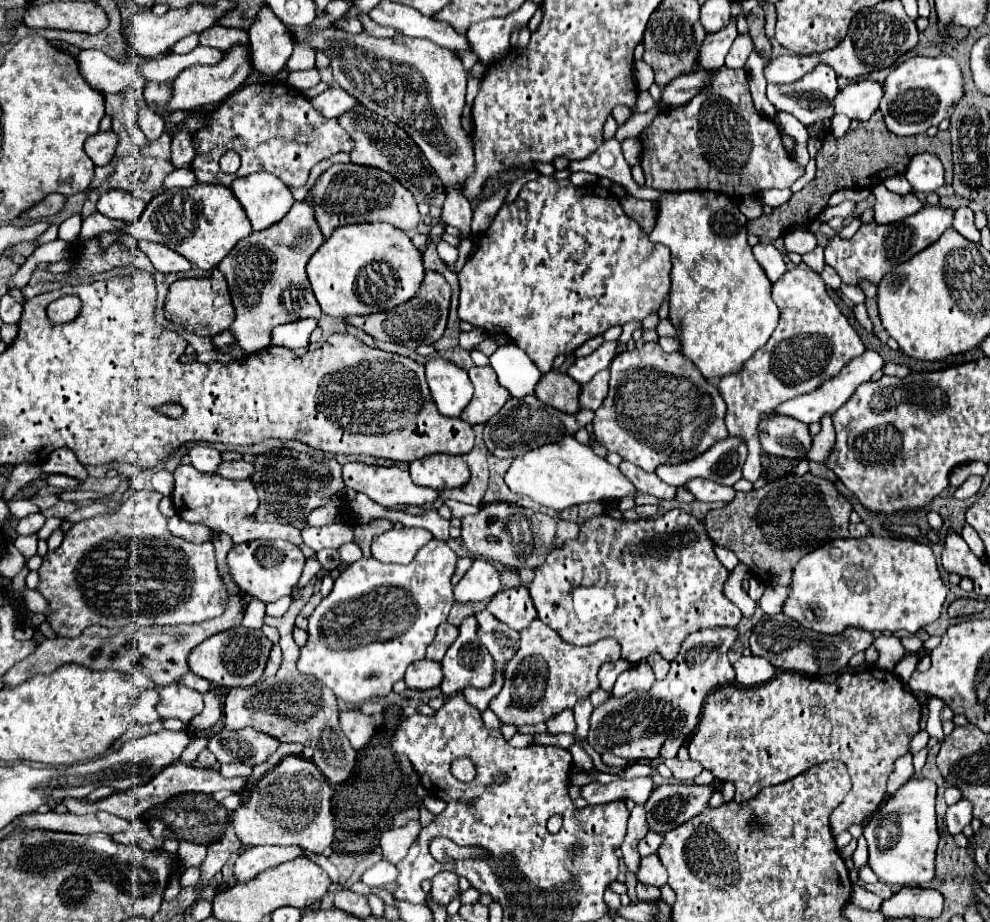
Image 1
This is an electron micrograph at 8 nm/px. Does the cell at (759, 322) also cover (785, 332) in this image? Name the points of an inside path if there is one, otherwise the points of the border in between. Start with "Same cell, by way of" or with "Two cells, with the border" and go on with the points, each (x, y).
Two cells, with the border (738, 373), (743, 370), (743, 366), (755, 355), (755, 352), (762, 349), (769, 341), (771, 334), (779, 323), (780, 310), (772, 299), (772, 283)

